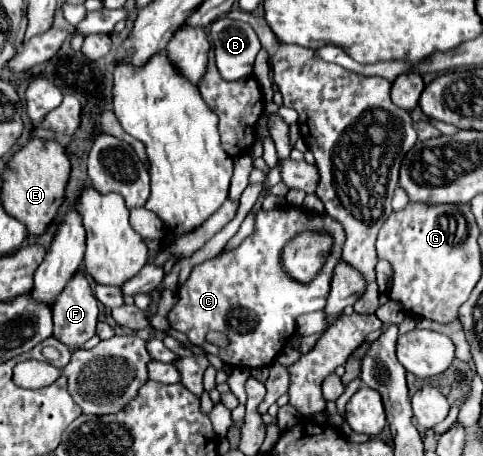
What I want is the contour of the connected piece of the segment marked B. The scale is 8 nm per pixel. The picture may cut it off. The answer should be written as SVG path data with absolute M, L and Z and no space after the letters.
M221 17L209 27L215 45L215 65L223 79L235 81L253 73L253 61L261 43L249 23Z

